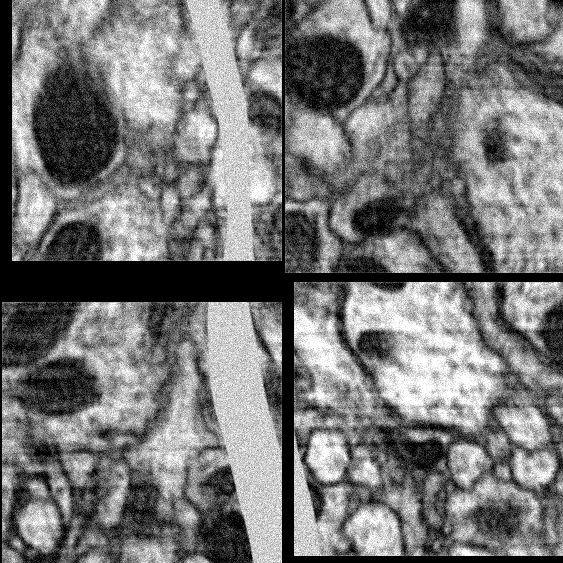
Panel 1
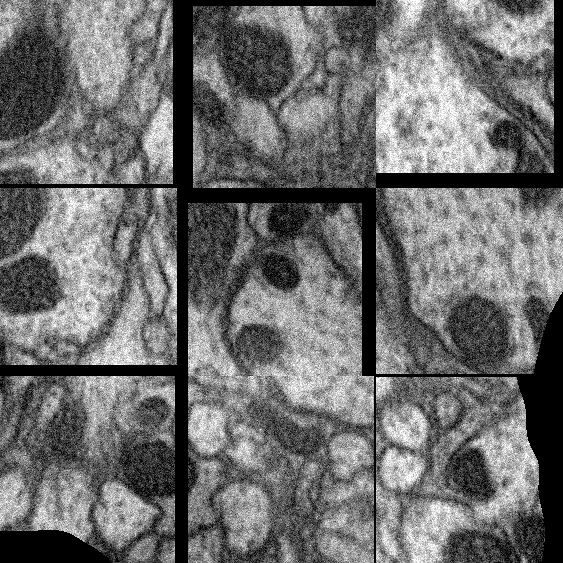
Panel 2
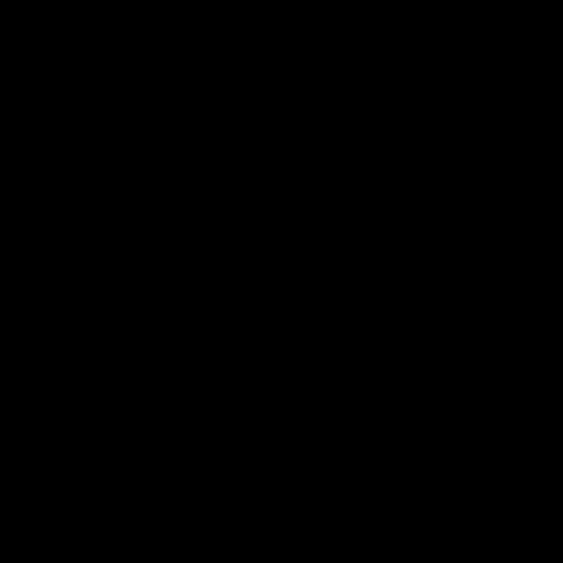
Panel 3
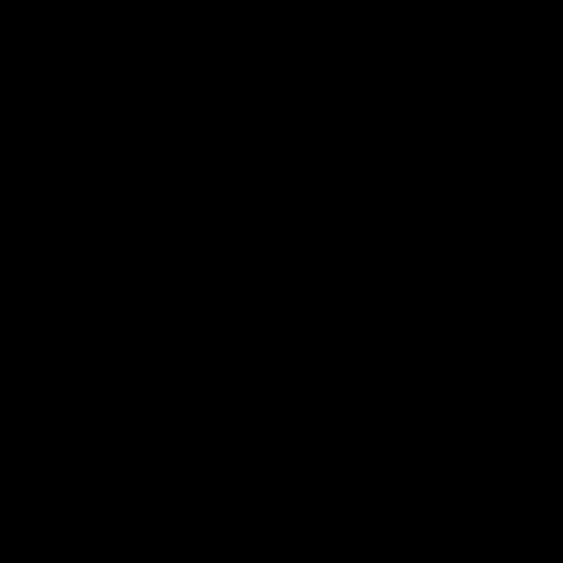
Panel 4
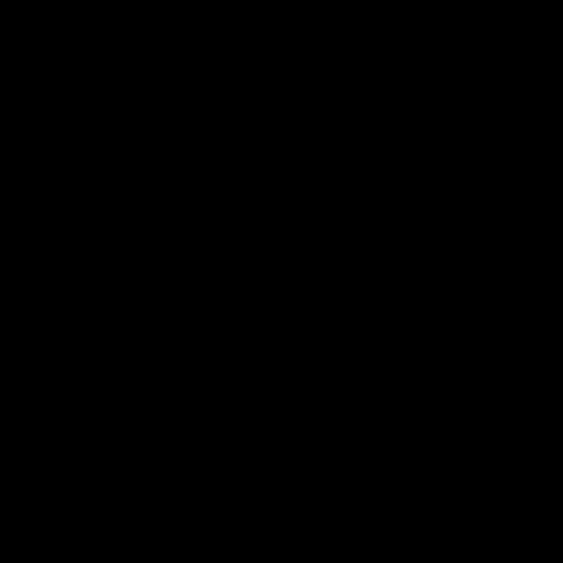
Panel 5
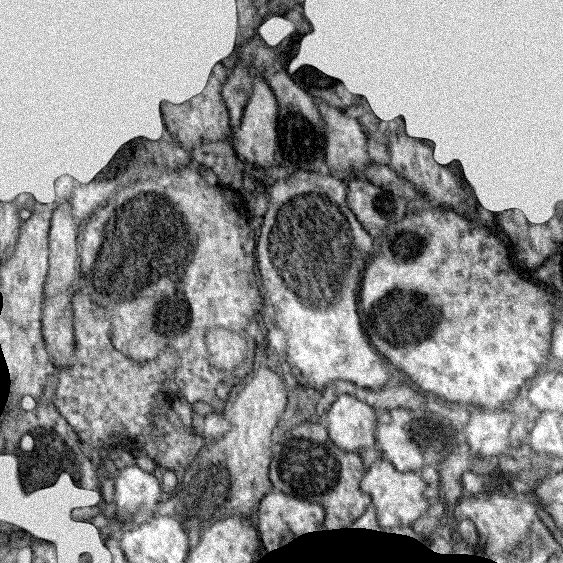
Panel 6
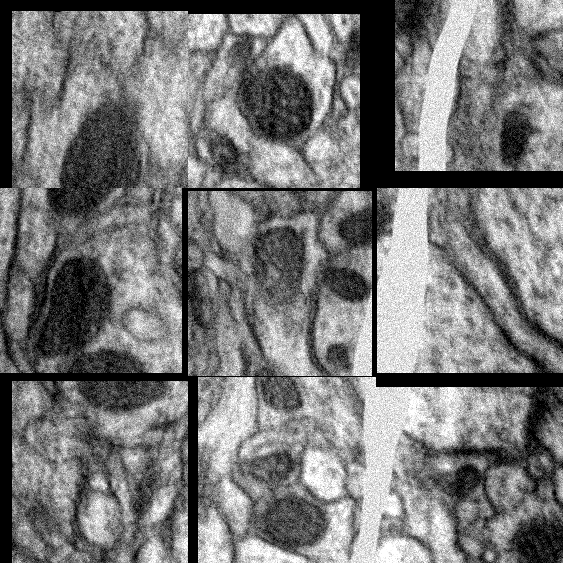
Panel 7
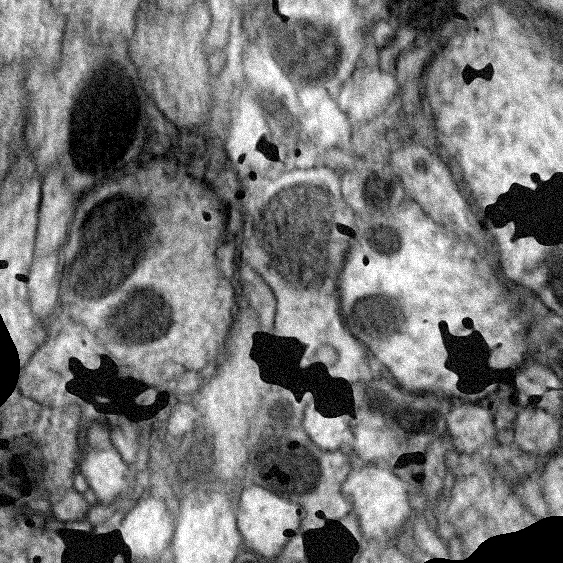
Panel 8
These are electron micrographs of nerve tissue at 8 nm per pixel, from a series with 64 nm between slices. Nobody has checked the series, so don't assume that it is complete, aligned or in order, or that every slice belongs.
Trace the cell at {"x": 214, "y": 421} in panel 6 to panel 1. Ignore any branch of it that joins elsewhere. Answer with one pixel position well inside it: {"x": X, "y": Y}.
{"x": 111, "y": 496}

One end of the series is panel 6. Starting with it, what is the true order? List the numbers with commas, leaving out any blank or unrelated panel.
6, 8, 2, 1, 7

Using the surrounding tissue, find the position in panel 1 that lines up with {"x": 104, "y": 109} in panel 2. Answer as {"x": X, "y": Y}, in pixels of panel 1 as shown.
{"x": 164, "y": 147}

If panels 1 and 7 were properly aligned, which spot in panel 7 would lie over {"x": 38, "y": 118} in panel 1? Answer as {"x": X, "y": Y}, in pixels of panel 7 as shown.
{"x": 69, "y": 166}

